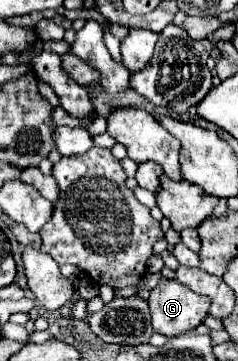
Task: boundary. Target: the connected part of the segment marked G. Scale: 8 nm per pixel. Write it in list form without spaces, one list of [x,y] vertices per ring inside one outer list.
[[[162,278],[148,298],[152,328],[162,336],[178,336],[204,322],[210,300],[194,294],[176,280]]]

